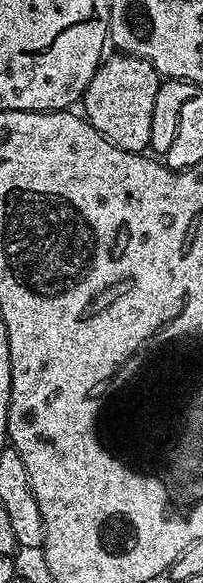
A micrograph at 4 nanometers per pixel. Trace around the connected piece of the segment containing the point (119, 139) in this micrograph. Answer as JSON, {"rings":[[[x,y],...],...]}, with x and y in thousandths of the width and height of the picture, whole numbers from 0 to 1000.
{"rings":[[[527,96],[488,110],[394,180],[399,185],[424,185],[424,206],[453,218],[473,218],[473,225],[493,225],[493,232],[512,232],[611,259],[714,264],[739,256],[749,238],[749,190],[788,144],[788,125],[704,98],[557,96]]]}

